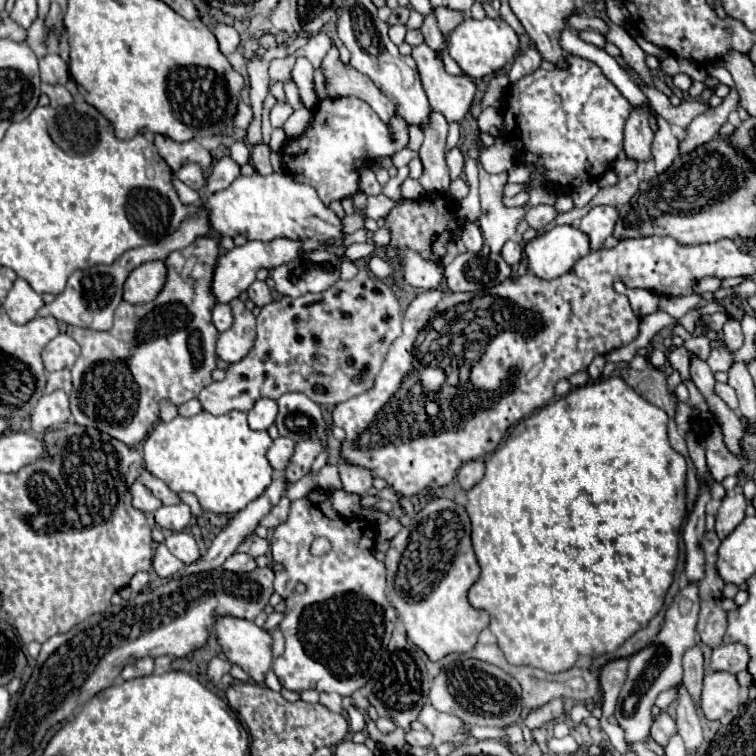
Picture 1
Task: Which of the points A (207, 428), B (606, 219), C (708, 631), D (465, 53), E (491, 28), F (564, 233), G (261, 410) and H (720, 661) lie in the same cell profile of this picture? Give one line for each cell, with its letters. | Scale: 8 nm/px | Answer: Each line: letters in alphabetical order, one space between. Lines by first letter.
A
B
C
D E
F
G
H

